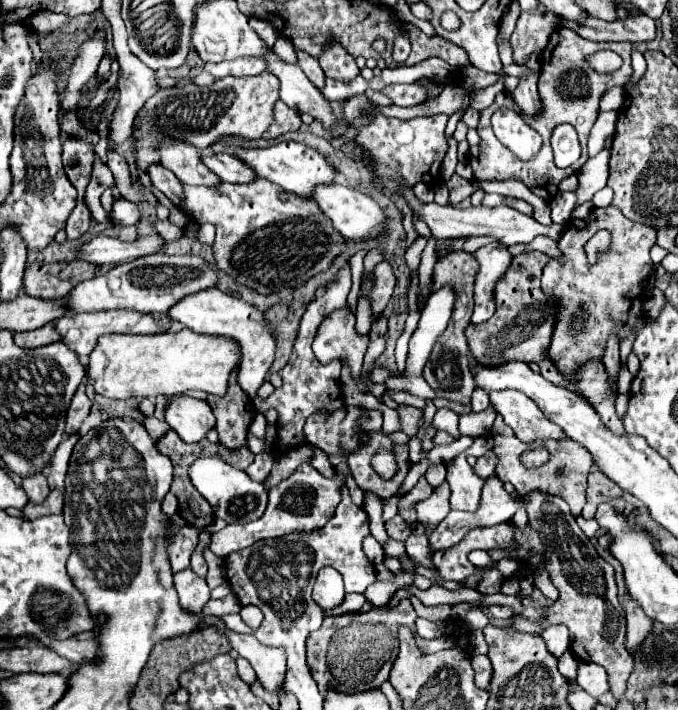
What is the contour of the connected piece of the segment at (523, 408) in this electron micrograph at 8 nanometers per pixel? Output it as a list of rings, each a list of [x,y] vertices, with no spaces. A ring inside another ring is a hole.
[[[491,391],[489,393],[491,407],[503,415],[505,423],[515,431],[515,435],[525,441],[533,443],[537,439],[563,439],[563,429],[551,423],[541,409],[523,393],[515,391]]]

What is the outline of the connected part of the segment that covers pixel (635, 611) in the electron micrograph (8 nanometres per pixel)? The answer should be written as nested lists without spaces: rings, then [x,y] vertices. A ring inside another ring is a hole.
[[[631,599],[625,603],[625,611],[627,611],[627,651],[633,653],[647,639],[647,633],[651,633],[653,621]]]

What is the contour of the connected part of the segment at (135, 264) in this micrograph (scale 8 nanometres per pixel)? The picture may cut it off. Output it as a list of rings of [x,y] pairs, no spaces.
[[[157,253],[129,263],[119,263],[99,277],[81,281],[75,289],[71,289],[67,297],[63,297],[63,305],[69,313],[105,311],[105,309],[131,309],[139,313],[167,311],[181,297],[215,285],[217,285],[215,269],[209,267],[209,263],[203,257],[197,255],[169,257]]]

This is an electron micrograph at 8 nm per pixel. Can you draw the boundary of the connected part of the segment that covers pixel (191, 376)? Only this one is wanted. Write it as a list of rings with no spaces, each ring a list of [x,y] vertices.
[[[191,329],[179,333],[155,333],[155,335],[103,335],[99,337],[95,349],[89,355],[87,381],[93,381],[95,393],[111,399],[129,399],[129,397],[147,397],[155,399],[157,395],[177,395],[191,389],[199,389],[211,395],[225,395],[229,373],[239,365],[241,347],[225,337],[197,335]]]

